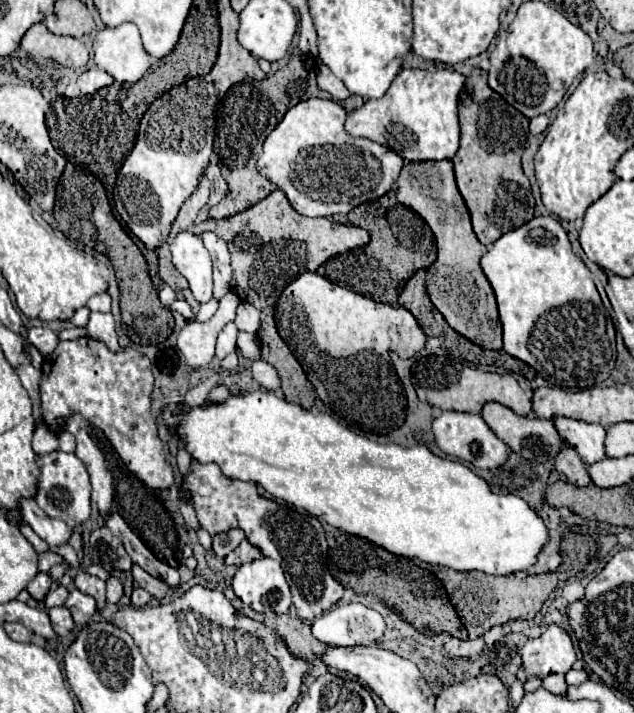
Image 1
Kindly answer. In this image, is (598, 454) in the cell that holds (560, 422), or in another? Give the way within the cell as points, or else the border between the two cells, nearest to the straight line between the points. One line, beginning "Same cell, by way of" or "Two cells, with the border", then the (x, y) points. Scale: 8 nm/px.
Same cell, by way of (576, 426), (595, 449)

